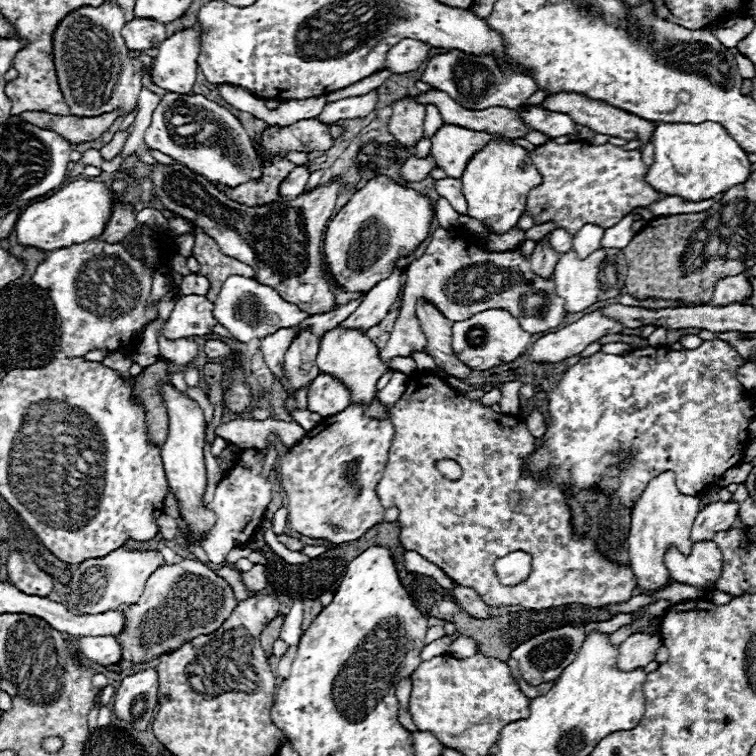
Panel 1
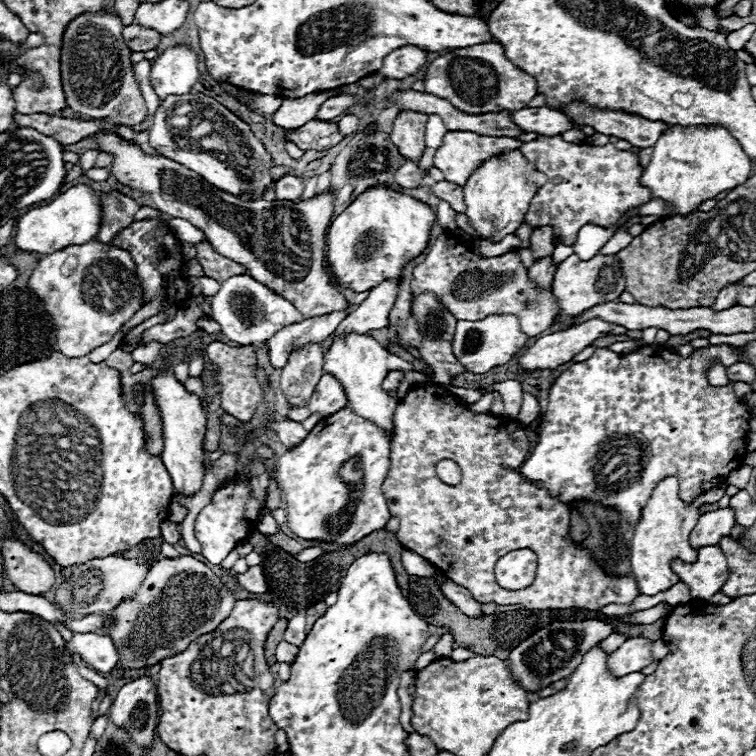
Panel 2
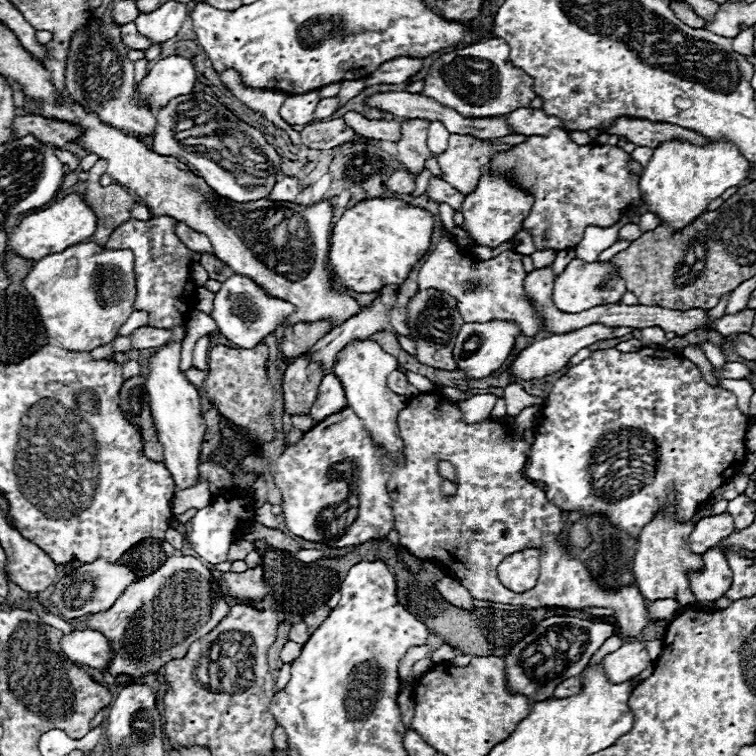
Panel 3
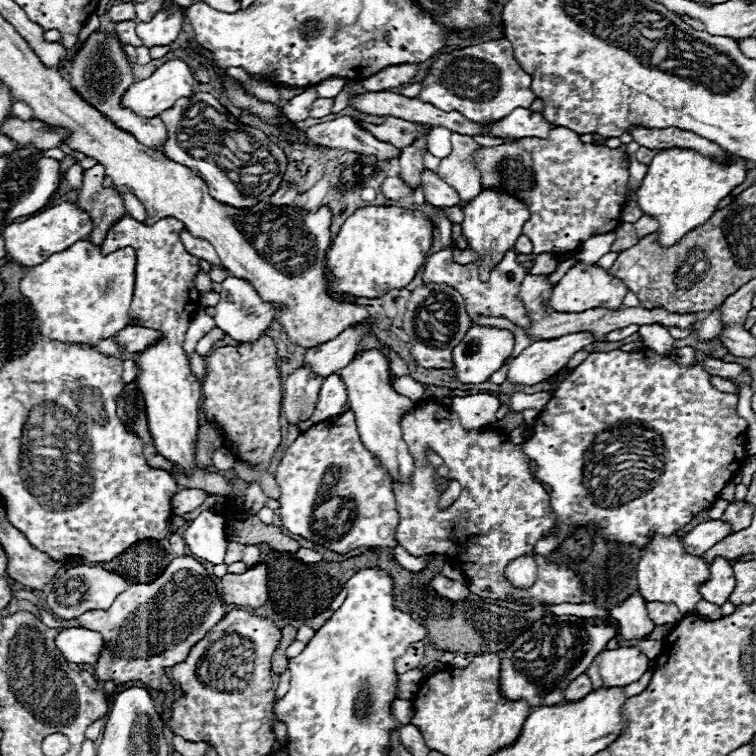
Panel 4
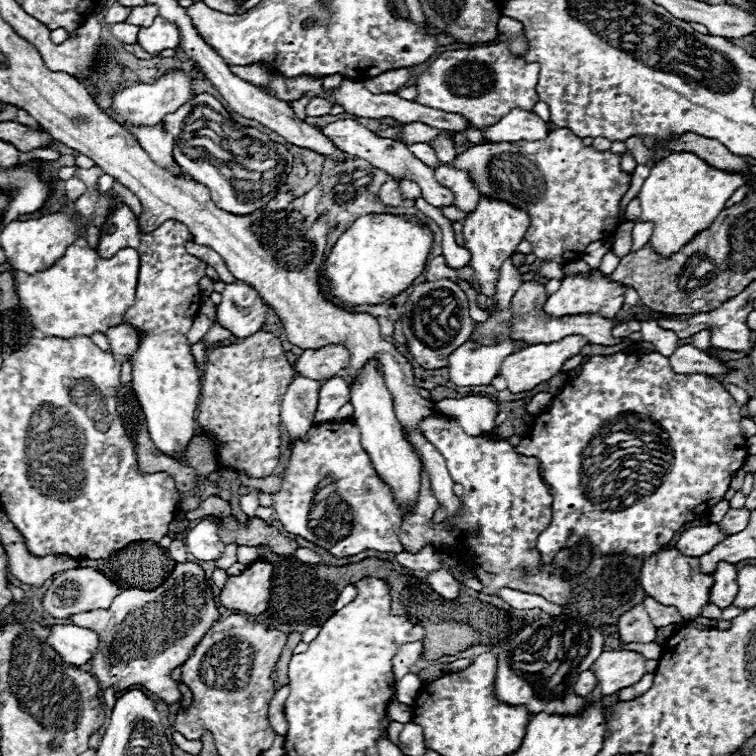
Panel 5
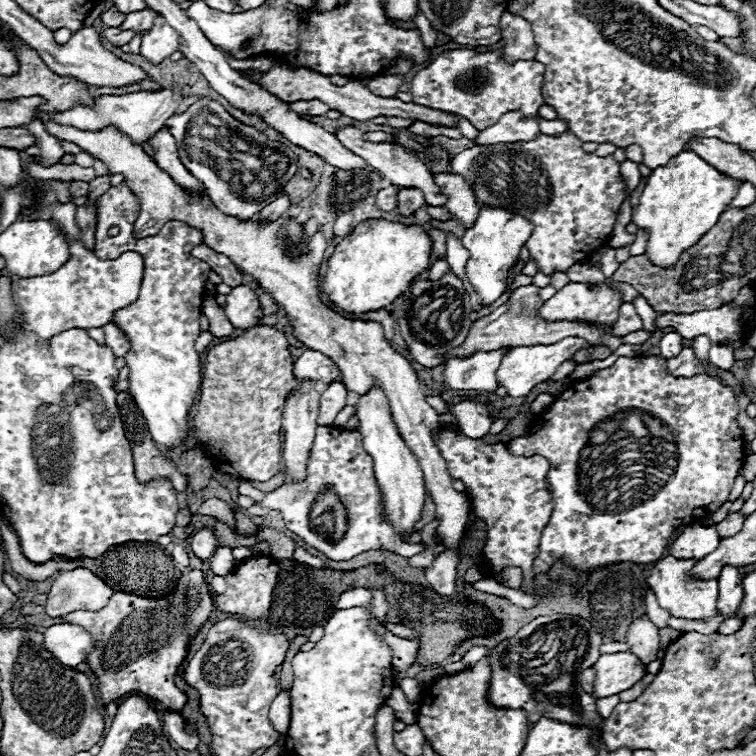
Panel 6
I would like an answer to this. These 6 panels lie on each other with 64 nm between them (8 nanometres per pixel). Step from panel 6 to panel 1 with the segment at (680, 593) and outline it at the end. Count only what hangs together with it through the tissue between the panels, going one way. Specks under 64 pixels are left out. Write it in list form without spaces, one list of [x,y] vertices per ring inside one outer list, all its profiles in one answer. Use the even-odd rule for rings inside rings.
[[[664,472],[648,482],[648,488],[642,492],[642,498],[632,510],[632,528],[628,536],[628,554],[630,568],[638,580],[638,586],[644,590],[658,590],[670,580],[670,572],[664,564],[664,554],[670,546],[678,548],[682,554],[692,552],[690,530],[700,510],[702,496],[684,496],[678,492],[674,472]]]

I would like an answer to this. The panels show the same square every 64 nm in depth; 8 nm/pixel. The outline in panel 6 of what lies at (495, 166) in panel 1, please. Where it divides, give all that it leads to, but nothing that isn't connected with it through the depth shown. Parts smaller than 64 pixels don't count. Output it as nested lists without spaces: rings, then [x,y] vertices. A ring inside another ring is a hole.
[[[480,208],[476,224],[466,230],[462,244],[470,252],[468,264],[464,268],[468,282],[472,284],[474,292],[482,300],[482,308],[496,302],[508,286],[508,272],[516,264],[520,248],[526,244],[526,240],[532,234],[532,224],[524,220],[522,216],[516,216],[502,208]]]

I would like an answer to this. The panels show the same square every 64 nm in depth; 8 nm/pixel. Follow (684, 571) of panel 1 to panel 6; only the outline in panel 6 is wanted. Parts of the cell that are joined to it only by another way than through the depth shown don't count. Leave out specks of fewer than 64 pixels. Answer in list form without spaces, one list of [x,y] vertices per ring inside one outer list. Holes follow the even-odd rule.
[[[724,568],[724,572],[718,578],[718,610],[724,616],[734,616],[740,610],[740,604],[744,600],[744,588],[742,588],[742,576],[738,568]]]

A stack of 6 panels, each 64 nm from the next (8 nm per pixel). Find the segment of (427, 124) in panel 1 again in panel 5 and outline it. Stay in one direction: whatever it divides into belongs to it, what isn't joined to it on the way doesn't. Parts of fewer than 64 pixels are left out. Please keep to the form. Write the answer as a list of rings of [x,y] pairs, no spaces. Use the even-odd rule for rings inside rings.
[[[444,134],[436,136],[432,146],[434,146],[434,152],[436,152],[436,156],[438,156],[438,160],[440,160],[440,162],[450,164],[450,162],[454,160],[456,152],[454,152],[454,146],[450,144],[450,138],[448,138],[448,136],[444,136]]]

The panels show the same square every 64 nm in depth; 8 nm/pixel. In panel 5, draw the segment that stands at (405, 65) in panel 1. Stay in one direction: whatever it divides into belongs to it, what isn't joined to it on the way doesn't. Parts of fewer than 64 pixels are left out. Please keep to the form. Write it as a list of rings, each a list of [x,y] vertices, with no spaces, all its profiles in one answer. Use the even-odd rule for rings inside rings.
[[[396,68],[392,72],[382,72],[380,76],[374,76],[372,80],[364,80],[364,88],[368,88],[372,94],[394,94],[398,88],[402,88],[410,80],[410,68]]]

